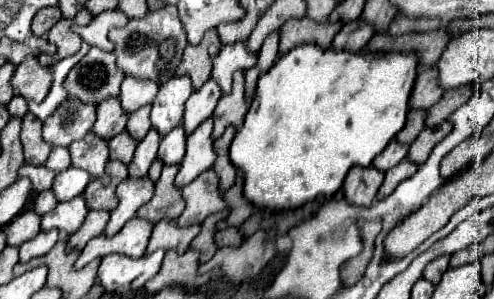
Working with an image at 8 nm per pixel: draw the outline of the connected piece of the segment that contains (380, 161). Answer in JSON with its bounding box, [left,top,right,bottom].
[372,140,408,172]

